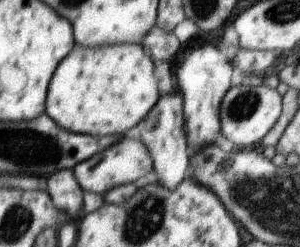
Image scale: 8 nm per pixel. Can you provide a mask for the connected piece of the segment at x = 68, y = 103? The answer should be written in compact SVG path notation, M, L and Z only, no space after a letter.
M76 43L69 54L57 67L52 84L49 86L48 109L46 113L67 130L93 136L123 135L133 126L144 120L152 110L152 106L159 100L157 94L157 76L153 76L153 62L148 51L137 43L123 43L116 45L85 48Z

